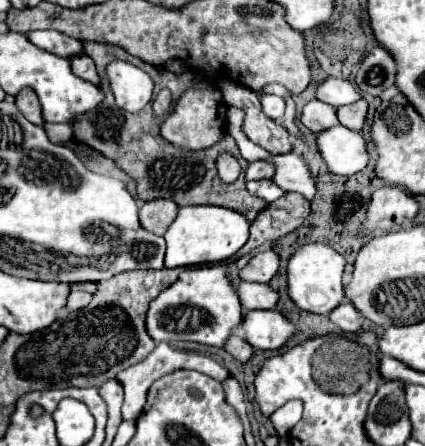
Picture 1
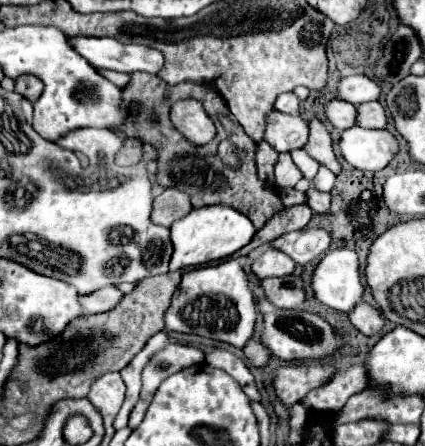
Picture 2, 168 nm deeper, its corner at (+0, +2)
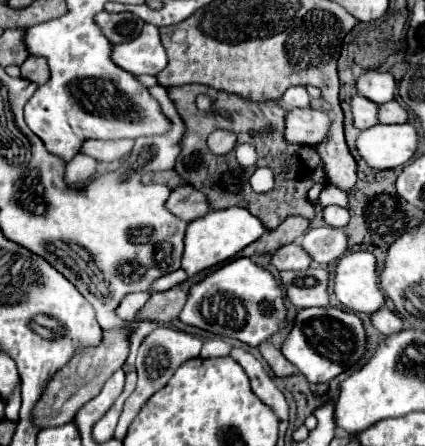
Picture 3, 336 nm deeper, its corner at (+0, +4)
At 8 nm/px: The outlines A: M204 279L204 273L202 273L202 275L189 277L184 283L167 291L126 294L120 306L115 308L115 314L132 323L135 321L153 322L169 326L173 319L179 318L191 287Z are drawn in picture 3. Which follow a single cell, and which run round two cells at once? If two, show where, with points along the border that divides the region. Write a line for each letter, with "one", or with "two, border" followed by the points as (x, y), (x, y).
A: two, border (150, 293), (149, 298), (138, 314), (138, 320)

